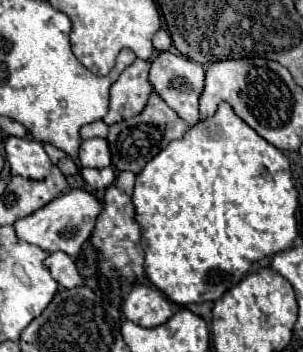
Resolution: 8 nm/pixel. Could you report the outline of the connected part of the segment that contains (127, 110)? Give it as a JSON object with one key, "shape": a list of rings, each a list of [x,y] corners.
{"shape":[[[134,60],[132,66],[128,66],[120,78],[110,88],[110,110],[104,116],[104,122],[116,124],[124,118],[132,118],[144,110],[150,94],[154,92],[150,80],[148,80],[150,62],[148,60]]]}

